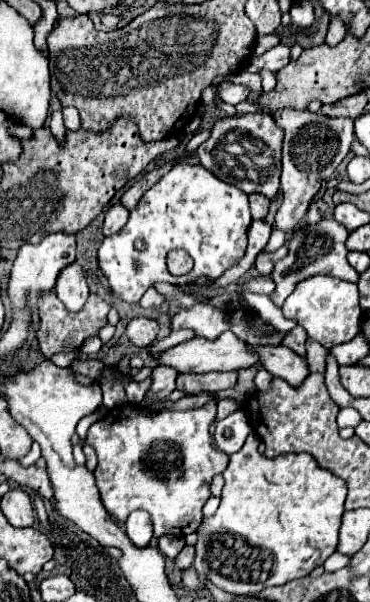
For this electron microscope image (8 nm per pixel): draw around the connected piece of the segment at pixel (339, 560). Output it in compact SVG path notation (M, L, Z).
M339 552L333 553L324 563L323 567L326 572L334 572L349 564L350 557Z

